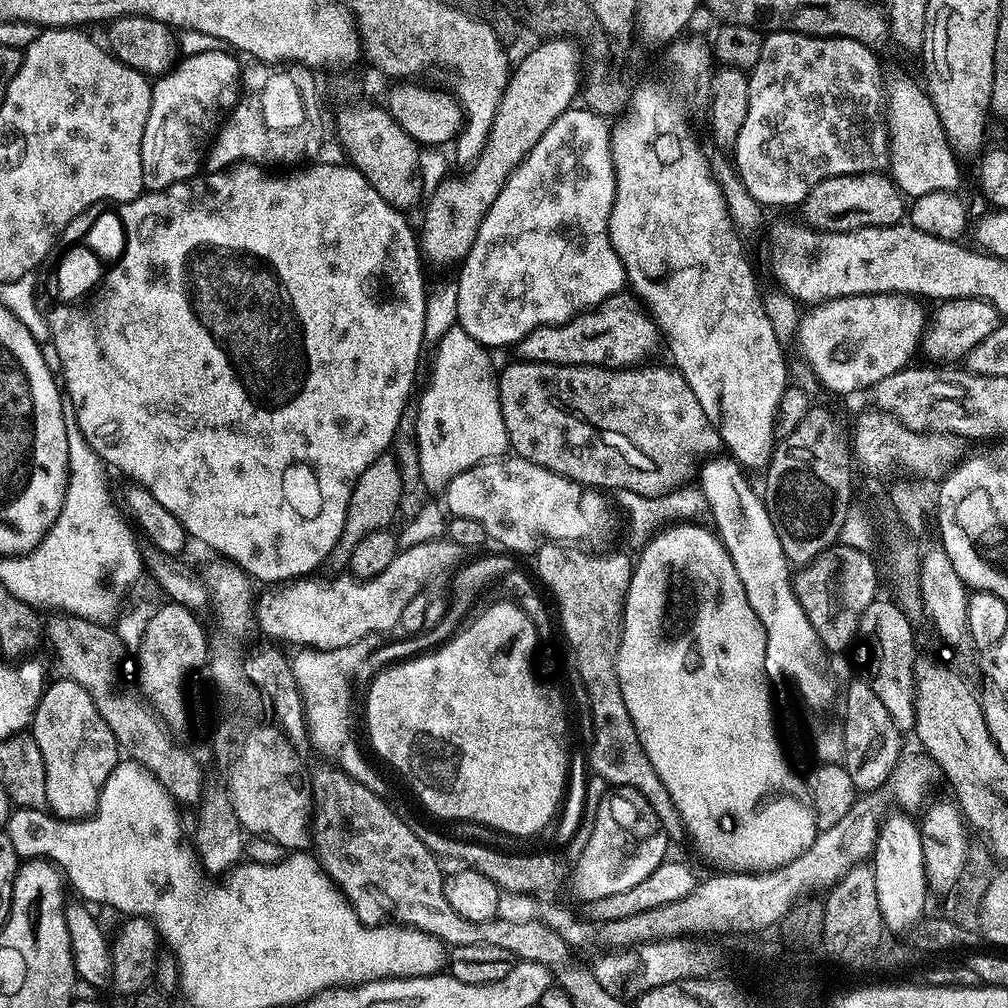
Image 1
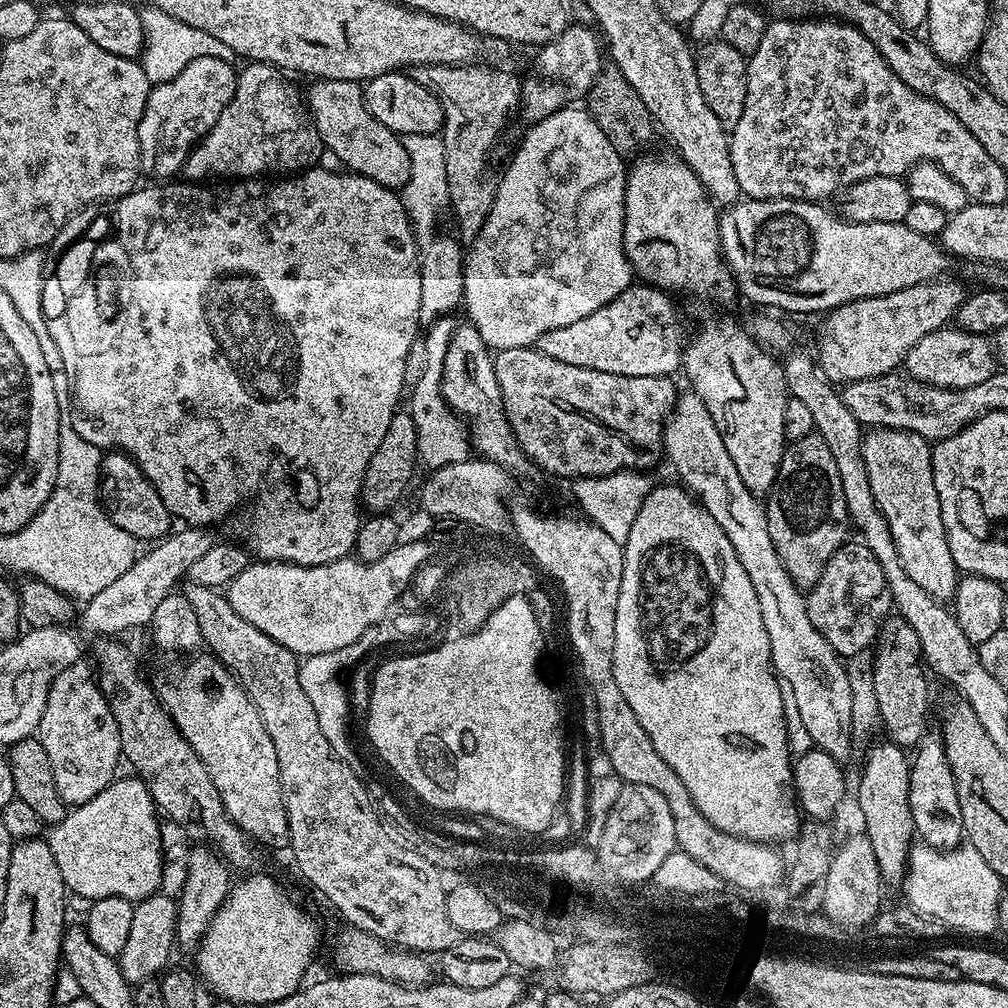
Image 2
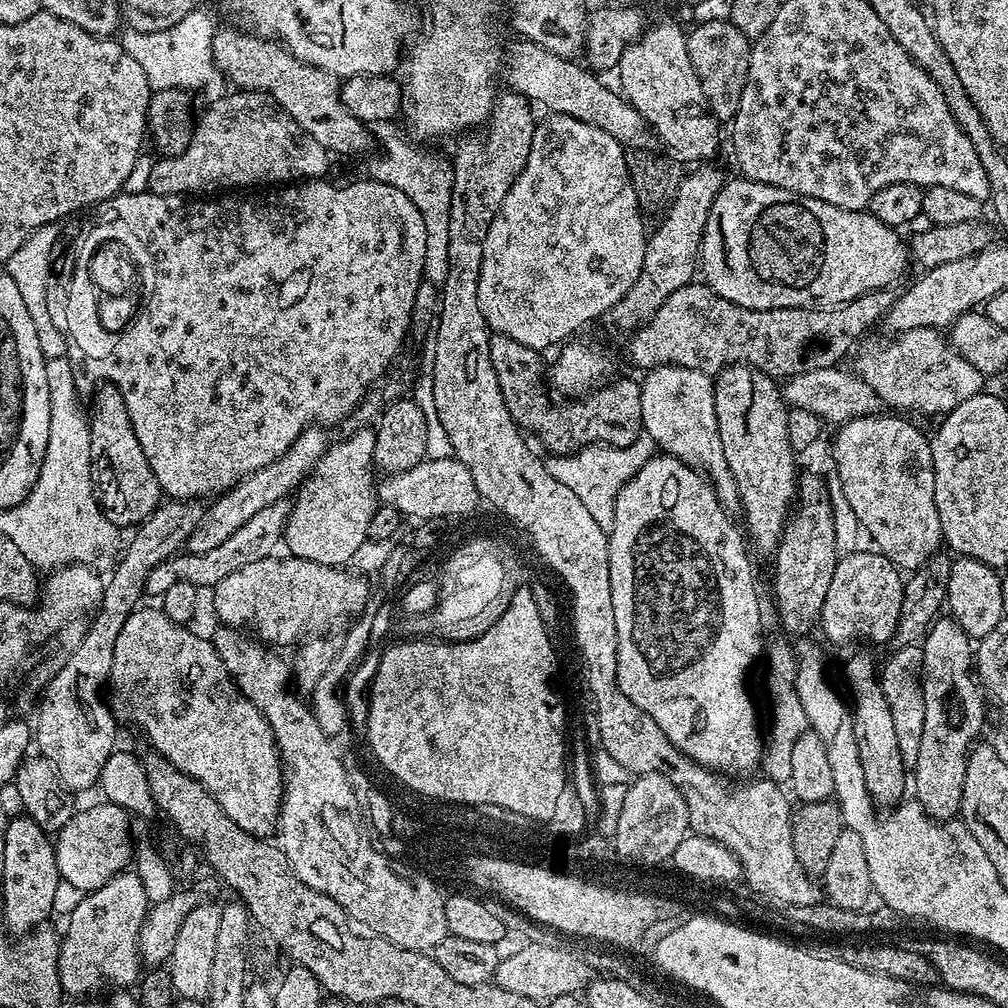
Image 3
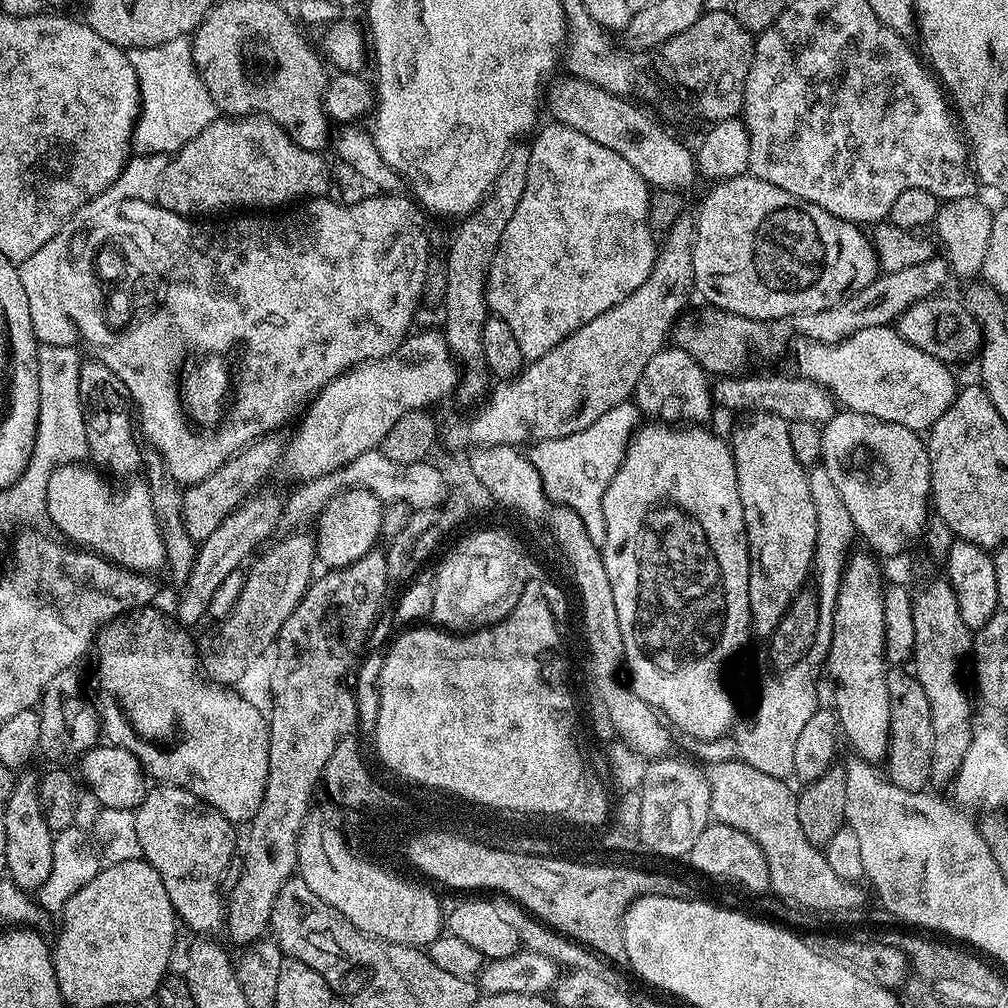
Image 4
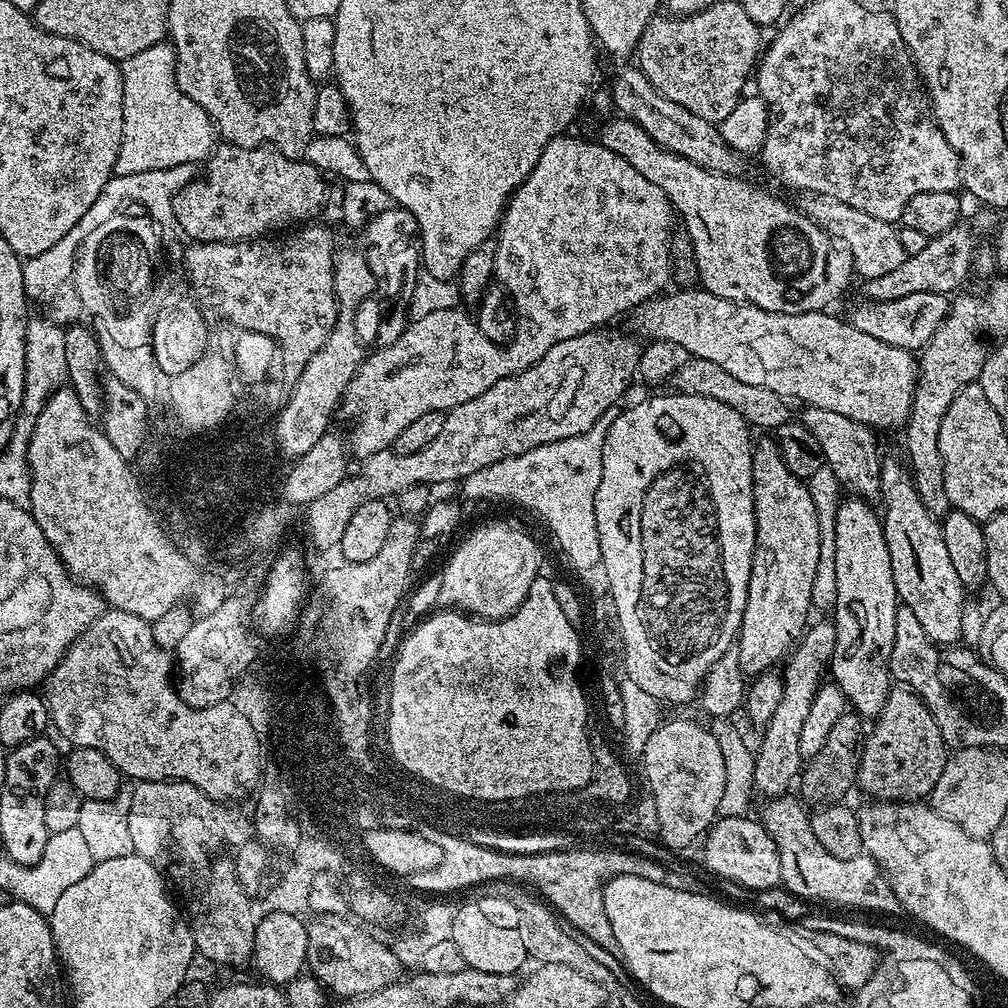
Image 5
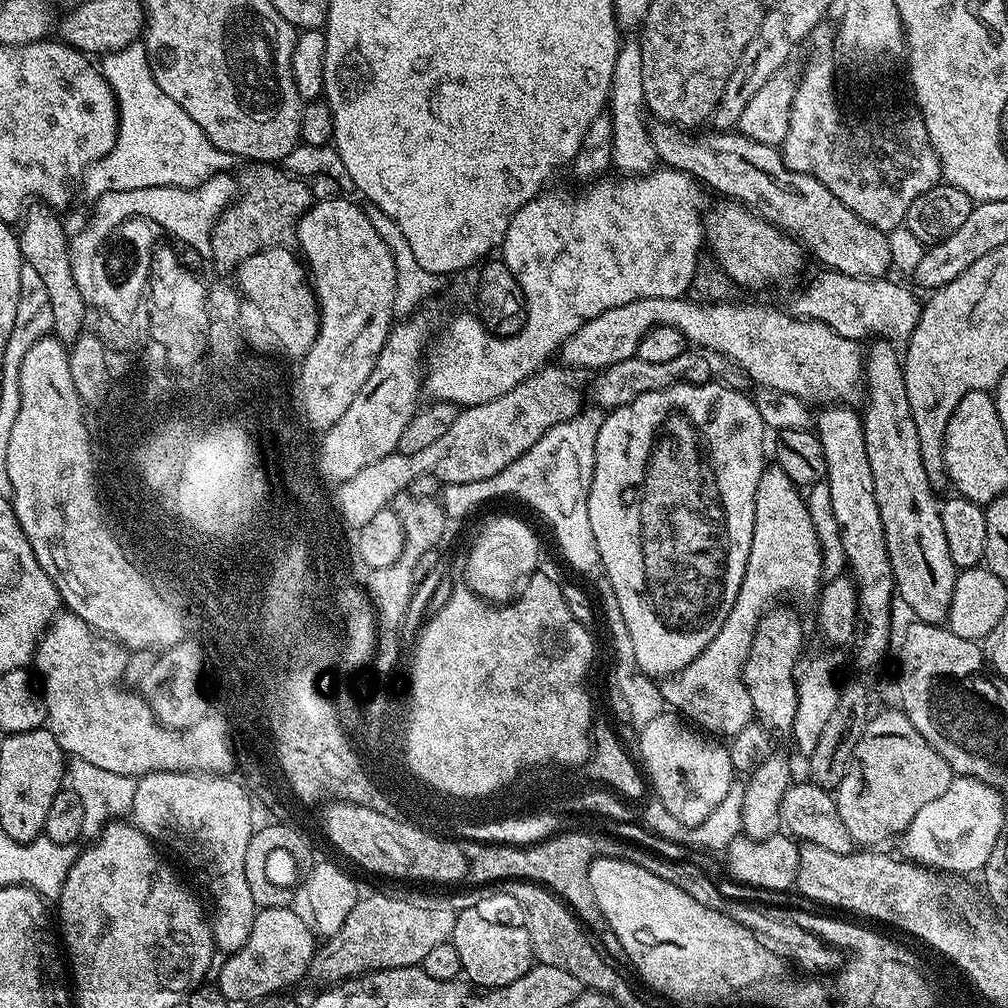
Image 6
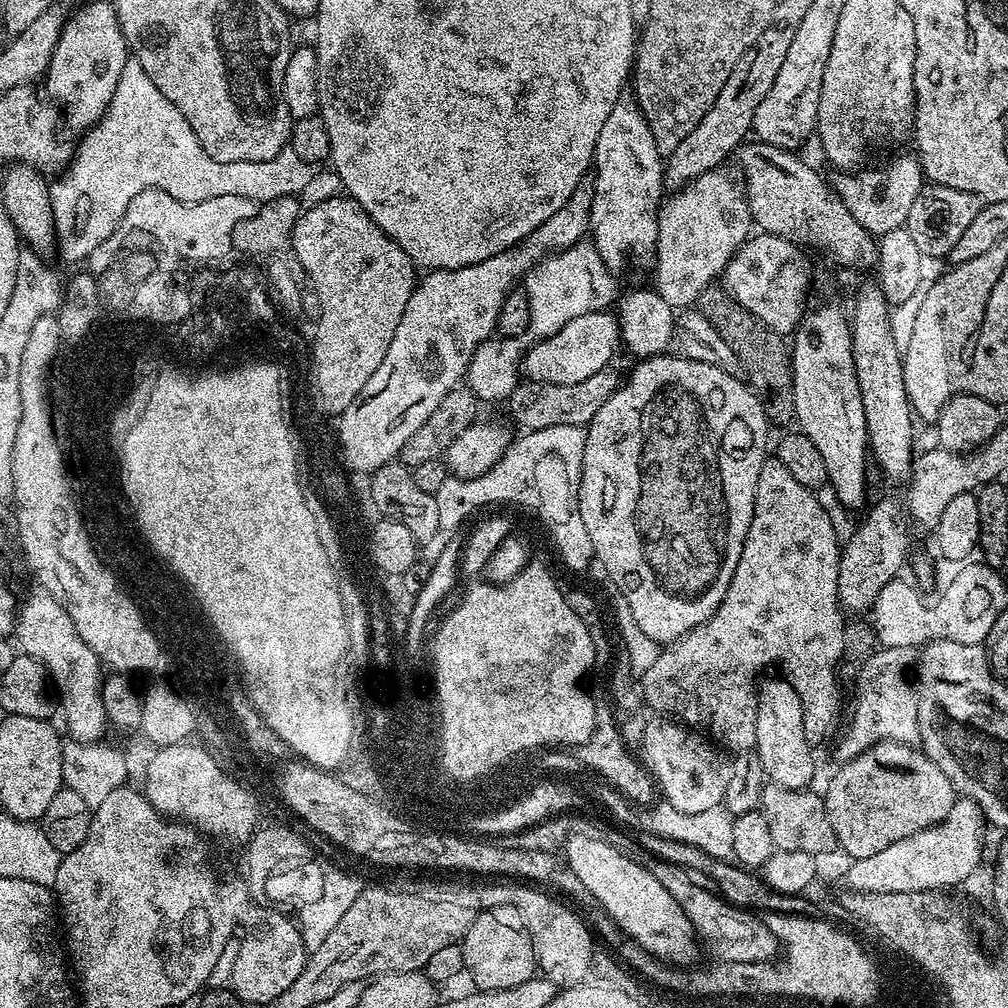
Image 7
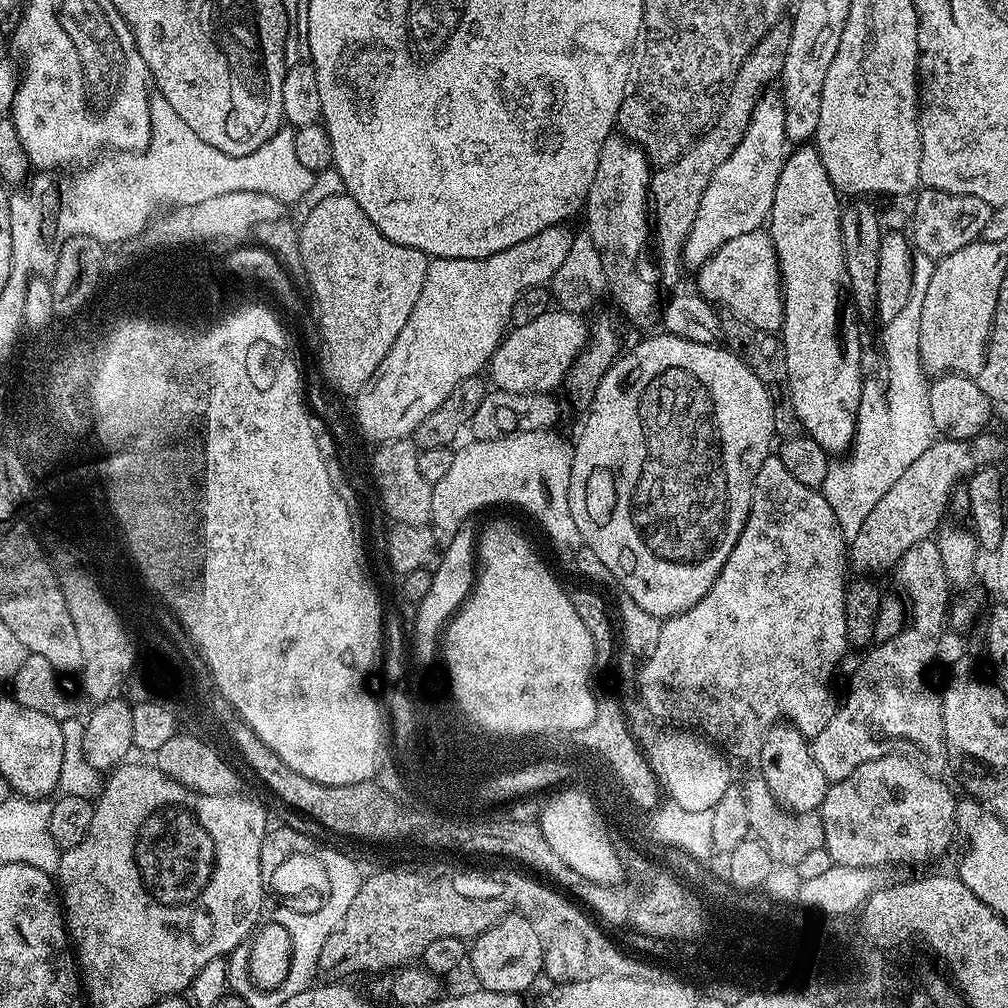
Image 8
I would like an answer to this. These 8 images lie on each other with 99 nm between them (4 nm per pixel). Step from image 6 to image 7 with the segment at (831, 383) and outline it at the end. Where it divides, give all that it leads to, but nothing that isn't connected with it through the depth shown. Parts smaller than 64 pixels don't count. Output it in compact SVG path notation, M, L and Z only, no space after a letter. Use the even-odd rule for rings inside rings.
M611 311L582 314L574 322L566 322L556 334L550 334L544 340L538 340L524 354L522 372L529 381L541 384L554 382L558 386L570 386L574 382L583 382L590 374L598 374L609 367L612 355L621 351L622 335L620 320Z

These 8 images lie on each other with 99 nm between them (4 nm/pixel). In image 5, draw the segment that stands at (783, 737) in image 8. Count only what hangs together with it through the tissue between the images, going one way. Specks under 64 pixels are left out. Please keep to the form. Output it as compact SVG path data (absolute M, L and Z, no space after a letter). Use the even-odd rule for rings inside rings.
M775 439L759 441L752 450L756 549L752 555L746 610L742 610L740 635L734 645L740 670L753 678L787 661L809 623L811 595L818 571L819 516L807 483L800 480L780 457Z

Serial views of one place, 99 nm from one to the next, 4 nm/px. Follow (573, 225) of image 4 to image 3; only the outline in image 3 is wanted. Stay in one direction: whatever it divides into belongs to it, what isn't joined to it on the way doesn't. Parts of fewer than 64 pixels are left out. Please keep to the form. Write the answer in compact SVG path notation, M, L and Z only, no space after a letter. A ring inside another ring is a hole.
M555 114L549 115L547 118L549 120L541 119L537 123L534 130L534 142L530 146L530 158L526 158L526 166L522 170L522 174L518 174L514 186L510 186L510 194L506 194L506 198L502 198L502 206L486 234L486 240L488 248L528 248L528 244L532 244L532 248L536 248L536 260L532 260L532 264L552 264L552 272L548 272L548 280L544 280L544 284L552 284L552 288L548 288L548 292L552 292L552 296L556 296L556 300L560 300L560 308L564 308L564 312L560 312L560 320L564 320L564 324L560 324L560 328L556 328L556 332L560 332L563 341L567 341L569 337L576 334L572 332L578 331L583 324L588 324L591 320L596 320L599 316L603 317L608 313L626 295L630 286L634 286L634 282L642 270L642 258L646 254L648 236L646 228L644 232L643 218L645 219L645 217L642 215L642 209L628 173L628 158L624 145L610 134L606 134L606 130L582 122L578 118ZM556 264L560 264L560 280L556 280Z

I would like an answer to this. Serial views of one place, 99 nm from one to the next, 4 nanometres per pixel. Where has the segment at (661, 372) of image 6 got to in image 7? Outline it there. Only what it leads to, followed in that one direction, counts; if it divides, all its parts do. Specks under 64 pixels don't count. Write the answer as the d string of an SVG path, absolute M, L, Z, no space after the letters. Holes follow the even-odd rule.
M613 370L590 374L583 382L574 382L570 386L558 386L554 382L521 382L509 394L506 407L508 412L521 424L524 430L542 430L550 426L591 424L594 414L602 410L606 398L616 393L622 383L622 376Z

